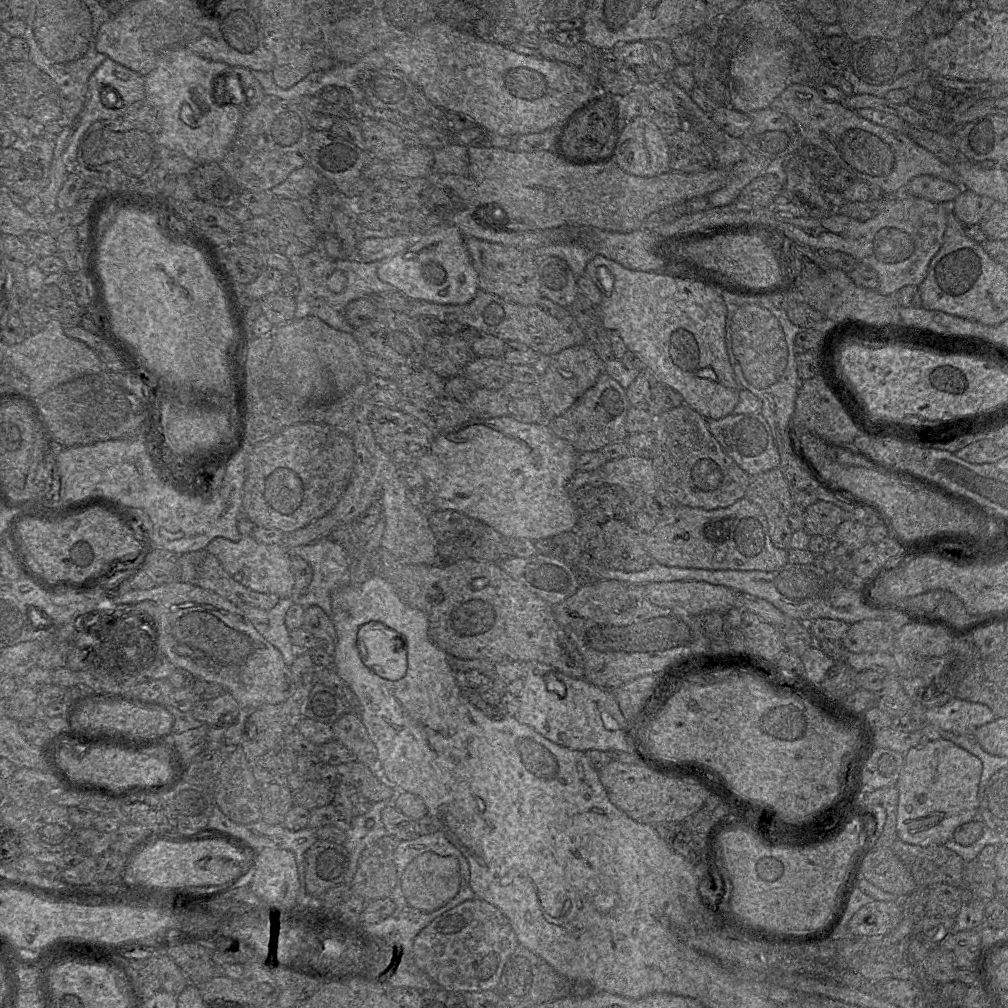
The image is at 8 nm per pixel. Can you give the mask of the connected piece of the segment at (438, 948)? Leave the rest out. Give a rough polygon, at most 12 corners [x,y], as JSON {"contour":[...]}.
{"contour":[[467,900],[414,939],[437,985],[496,990],[519,945],[504,914]]}

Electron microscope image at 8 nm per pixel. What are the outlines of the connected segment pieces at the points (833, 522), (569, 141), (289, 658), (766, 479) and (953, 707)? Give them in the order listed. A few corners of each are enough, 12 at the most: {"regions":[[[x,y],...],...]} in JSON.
{"regions":[[[826,501],[805,509],[804,530],[833,538],[848,513]],[[600,94],[570,117],[559,139],[565,161],[597,159],[612,131],[615,99]],[[291,598],[268,610],[268,624],[255,629],[281,652],[289,667],[299,652],[285,623]],[[777,467],[751,477],[745,497],[762,509],[773,545],[792,549],[794,502]],[[955,697],[925,709],[934,728],[972,736],[996,717],[984,704]]]}

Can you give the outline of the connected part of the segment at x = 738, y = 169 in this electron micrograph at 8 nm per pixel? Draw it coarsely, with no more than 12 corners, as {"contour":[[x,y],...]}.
{"contour":[[745,150],[728,170],[725,185],[707,196],[711,207],[730,205],[764,174],[785,186],[782,160]]}

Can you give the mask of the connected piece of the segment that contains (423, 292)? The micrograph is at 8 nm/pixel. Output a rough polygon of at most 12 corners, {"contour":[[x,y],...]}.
{"contour":[[441,223],[380,261],[410,300],[469,303],[478,275],[460,230]]}

